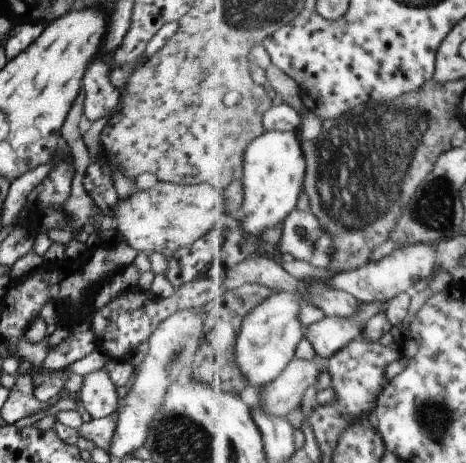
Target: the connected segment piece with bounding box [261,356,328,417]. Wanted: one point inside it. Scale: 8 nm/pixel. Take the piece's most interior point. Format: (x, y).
(286, 395)

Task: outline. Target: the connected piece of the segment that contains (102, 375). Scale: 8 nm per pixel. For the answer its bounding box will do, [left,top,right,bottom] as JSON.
[79,370,118,419]

